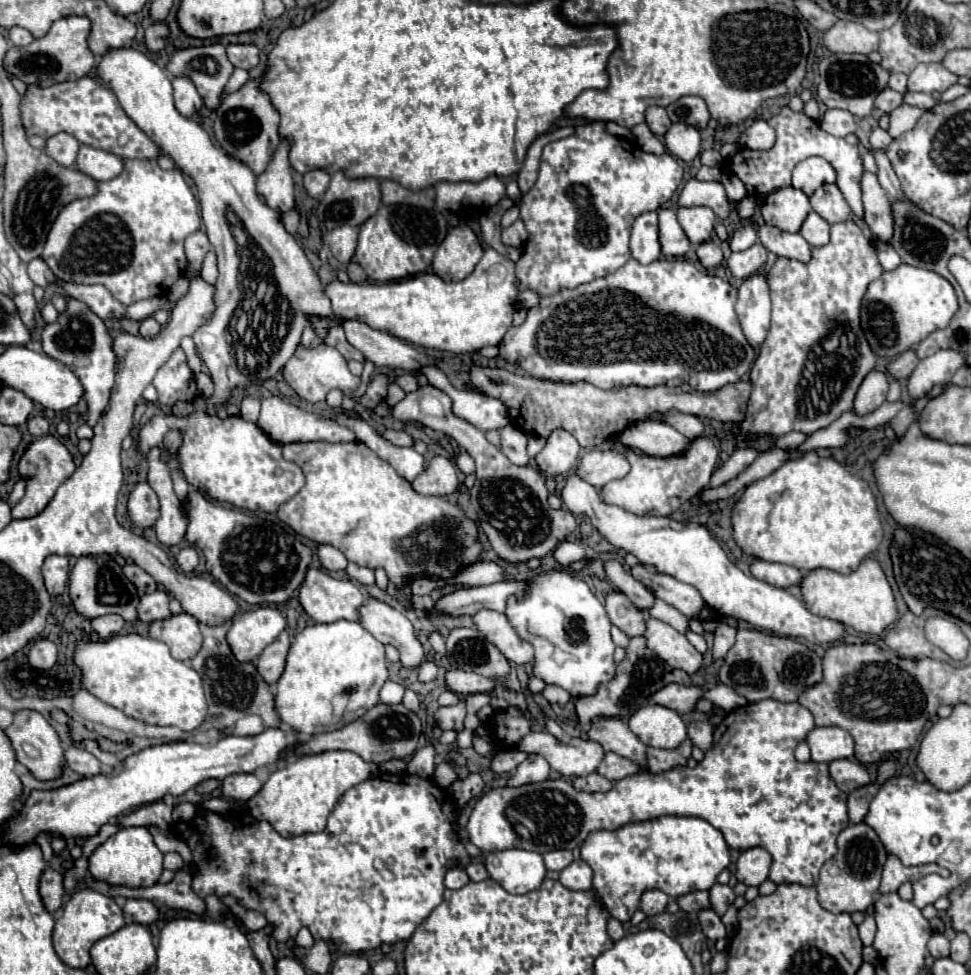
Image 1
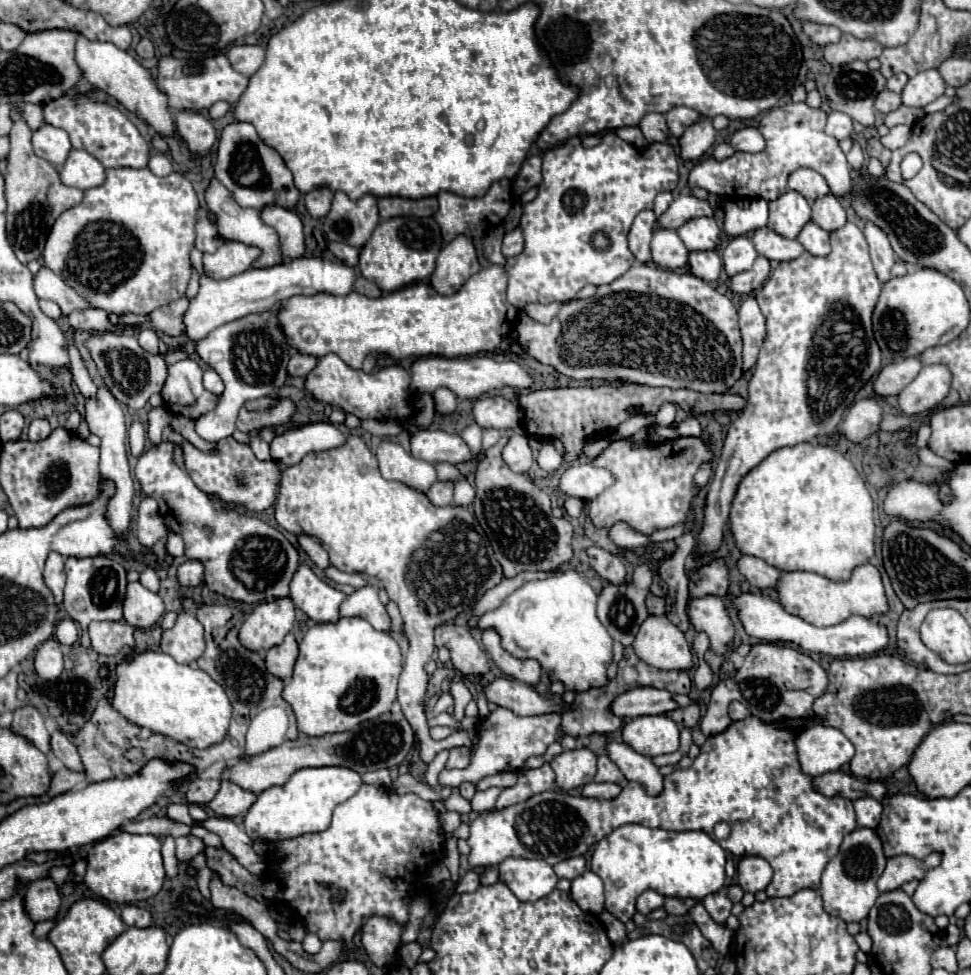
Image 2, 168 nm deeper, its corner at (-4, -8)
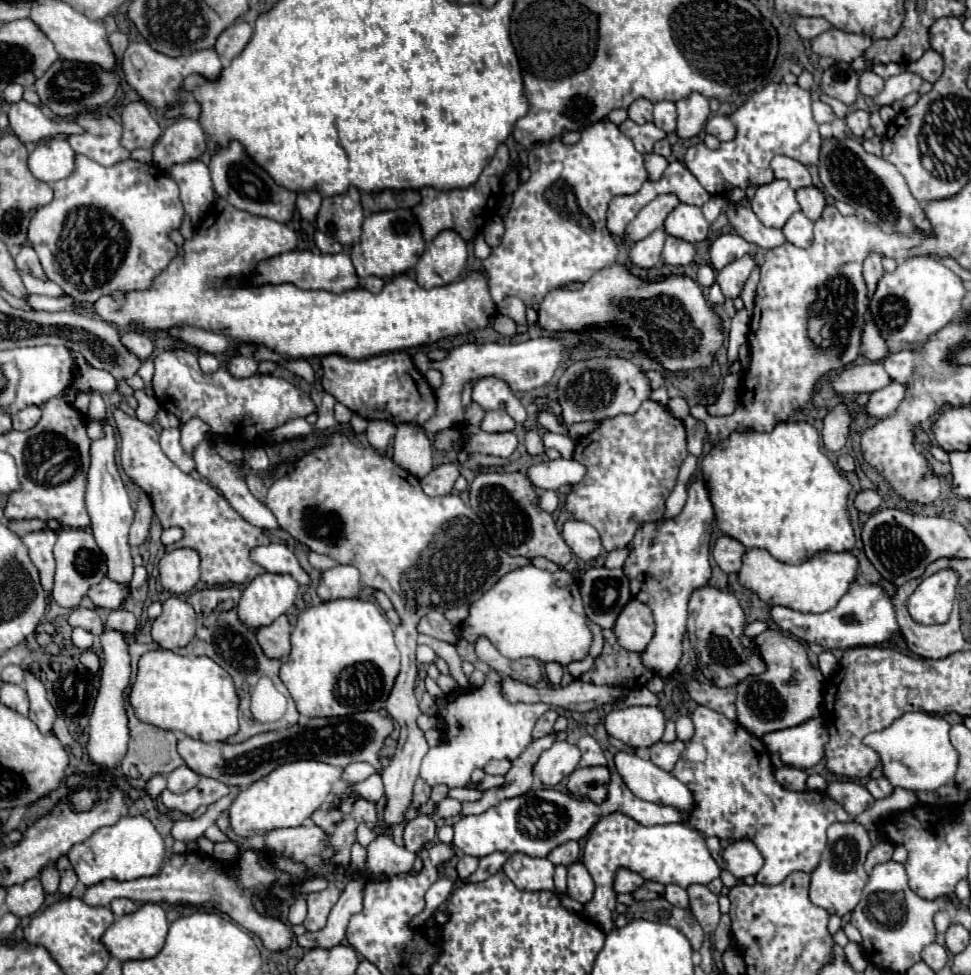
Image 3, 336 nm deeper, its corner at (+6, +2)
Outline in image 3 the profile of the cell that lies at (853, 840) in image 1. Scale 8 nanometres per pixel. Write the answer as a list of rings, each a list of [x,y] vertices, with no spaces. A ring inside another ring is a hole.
[[[854,820],[832,824],[828,828],[828,842],[822,852],[820,864],[812,872],[812,884],[810,884],[812,904],[838,916],[852,912],[860,902],[860,892],[864,884],[868,882],[868,874],[864,872],[864,860],[870,848],[872,848],[870,832],[862,824],[856,824]]]

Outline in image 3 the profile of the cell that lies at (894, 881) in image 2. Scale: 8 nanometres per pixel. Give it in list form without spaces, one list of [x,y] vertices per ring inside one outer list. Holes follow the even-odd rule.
[[[878,842],[878,844],[868,852],[868,860],[866,860],[866,864],[864,864],[866,872],[872,874],[872,868],[874,868],[876,864],[888,862],[888,860],[892,858],[892,852],[894,852],[894,846],[892,846],[892,844],[888,844],[888,842]]]

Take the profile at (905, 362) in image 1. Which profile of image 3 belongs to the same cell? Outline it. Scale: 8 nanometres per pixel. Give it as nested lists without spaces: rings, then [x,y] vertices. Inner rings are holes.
[[[864,362],[846,366],[836,378],[834,378],[834,390],[838,394],[852,394],[852,392],[876,392],[884,386],[888,386],[892,378],[888,372],[884,372],[882,362]]]

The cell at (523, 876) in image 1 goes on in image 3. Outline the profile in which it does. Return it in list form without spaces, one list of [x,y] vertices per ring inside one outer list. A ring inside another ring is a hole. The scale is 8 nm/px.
[[[520,852],[510,854],[502,872],[521,891],[553,891],[554,864],[546,858],[524,856]]]

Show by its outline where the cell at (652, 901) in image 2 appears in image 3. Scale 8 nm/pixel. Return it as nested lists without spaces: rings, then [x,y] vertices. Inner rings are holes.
[[[622,868],[622,870],[618,870],[616,882],[614,882],[614,890],[618,894],[632,894],[636,888],[640,888],[640,884],[644,884],[644,878],[640,874]]]

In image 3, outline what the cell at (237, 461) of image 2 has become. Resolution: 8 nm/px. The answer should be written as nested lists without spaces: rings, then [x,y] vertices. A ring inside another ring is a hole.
[[[168,428],[160,432],[160,446],[164,454],[182,470],[182,472],[192,472],[194,470],[194,460],[184,452],[180,444],[180,432],[176,428]]]

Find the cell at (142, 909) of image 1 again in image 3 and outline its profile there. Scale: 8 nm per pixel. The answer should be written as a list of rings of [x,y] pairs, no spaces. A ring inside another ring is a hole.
[[[118,898],[110,904],[110,910],[116,914],[116,918],[124,916],[124,914],[130,914],[130,912],[136,912],[136,904],[128,898]]]

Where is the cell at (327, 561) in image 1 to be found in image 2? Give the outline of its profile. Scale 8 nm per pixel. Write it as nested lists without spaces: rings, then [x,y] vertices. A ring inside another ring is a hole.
[[[300,534],[300,536],[296,536],[296,538],[298,538],[300,548],[310,556],[310,560],[312,560],[318,568],[326,568],[326,566],[330,566],[330,560],[328,560],[326,550],[324,550],[316,540],[312,540],[312,538],[306,536],[306,534]]]

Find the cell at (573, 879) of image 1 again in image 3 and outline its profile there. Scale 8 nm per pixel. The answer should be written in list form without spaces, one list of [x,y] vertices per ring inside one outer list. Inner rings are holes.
[[[582,862],[568,866],[568,896],[580,904],[592,900],[594,880]]]

